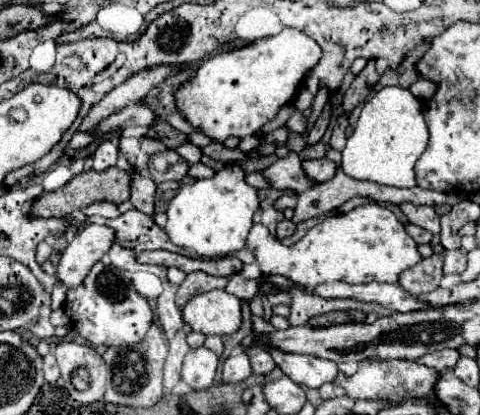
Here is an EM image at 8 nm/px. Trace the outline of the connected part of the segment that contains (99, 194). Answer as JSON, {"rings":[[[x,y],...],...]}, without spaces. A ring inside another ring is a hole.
{"rings":[[[118,167],[106,169],[106,171],[84,171],[80,175],[76,175],[70,183],[66,183],[64,187],[60,187],[58,191],[52,193],[44,193],[42,197],[38,197],[32,207],[30,207],[30,215],[32,217],[70,217],[74,211],[94,203],[94,201],[110,201],[110,203],[124,203],[130,197],[130,175]]]}

